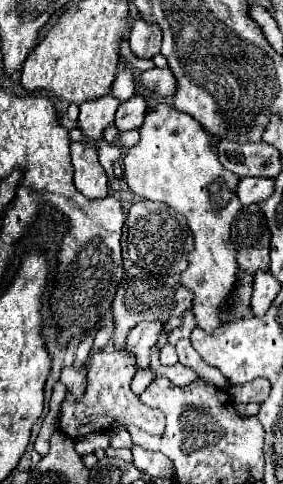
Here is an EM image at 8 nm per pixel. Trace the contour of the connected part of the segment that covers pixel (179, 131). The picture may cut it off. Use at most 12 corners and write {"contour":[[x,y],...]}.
{"contour":[[164,102],[126,152],[134,194],[188,220],[180,284],[224,326],[242,208],[216,140]]}

